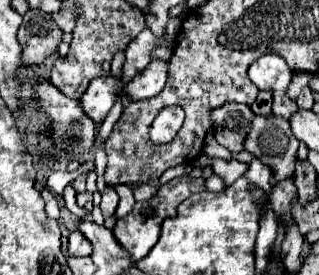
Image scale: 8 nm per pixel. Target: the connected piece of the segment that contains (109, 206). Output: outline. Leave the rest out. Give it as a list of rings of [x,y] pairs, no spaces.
[[[106,188],[104,194],[102,194],[102,202],[100,202],[100,210],[102,210],[104,218],[114,216],[116,206],[118,206],[118,196],[116,196],[116,192],[110,190],[110,188]]]

